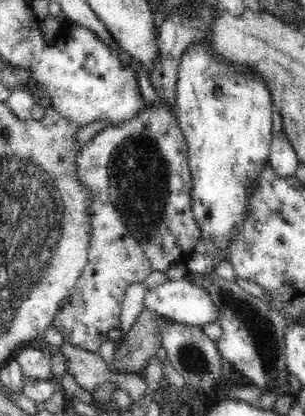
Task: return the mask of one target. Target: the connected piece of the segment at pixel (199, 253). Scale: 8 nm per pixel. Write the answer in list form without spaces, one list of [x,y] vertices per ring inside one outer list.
[[[193,42],[185,49],[176,83],[176,118],[188,145],[189,169],[193,174],[190,184],[191,207],[197,226],[201,228],[201,241],[195,245],[186,257],[186,267],[193,274],[210,272],[213,276],[213,265],[217,259],[217,249],[227,253],[227,247],[239,238],[240,227],[248,217],[249,198],[252,187],[259,182],[259,173],[268,161],[271,140],[273,137],[273,100],[269,86],[261,78],[255,78],[242,67],[222,66],[214,59],[206,47],[193,46]]]

